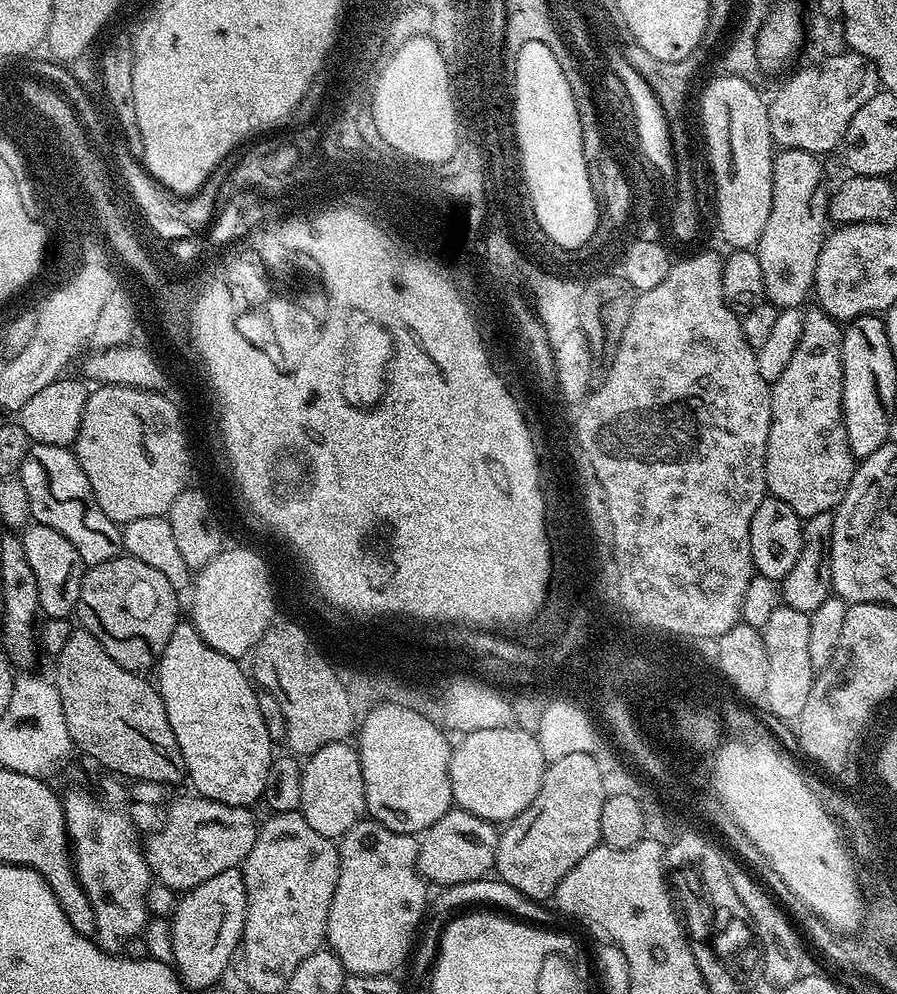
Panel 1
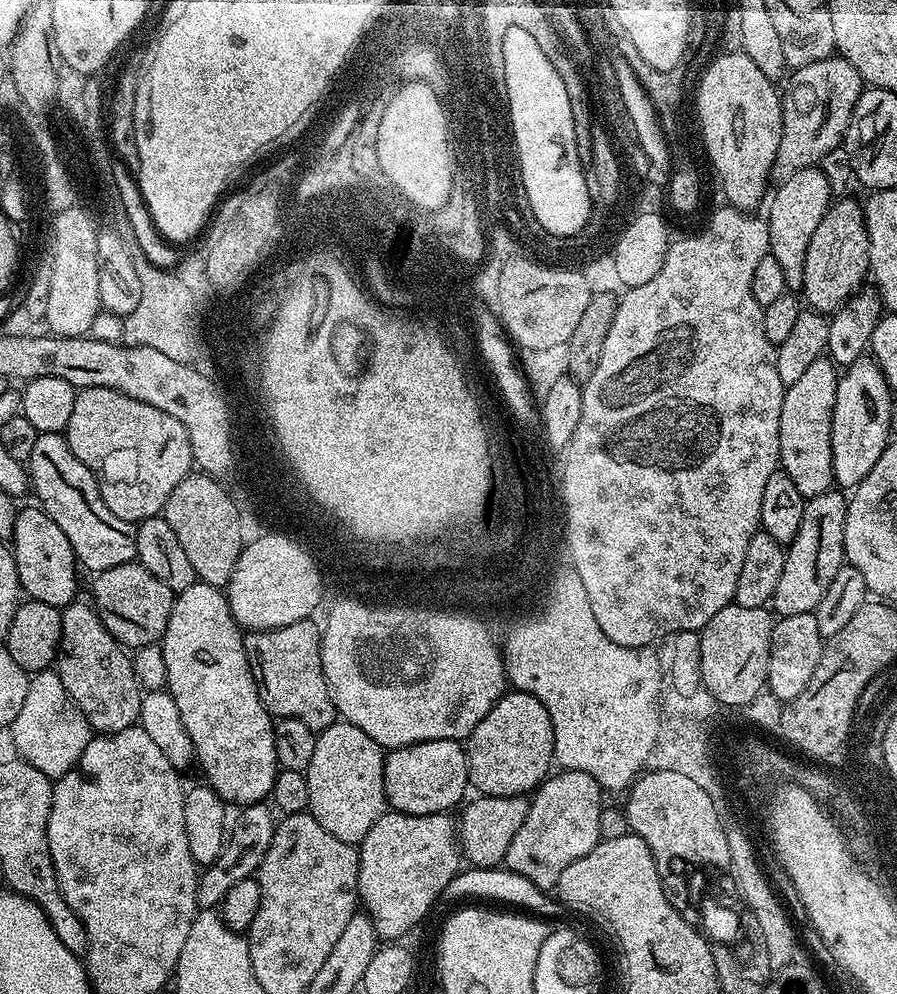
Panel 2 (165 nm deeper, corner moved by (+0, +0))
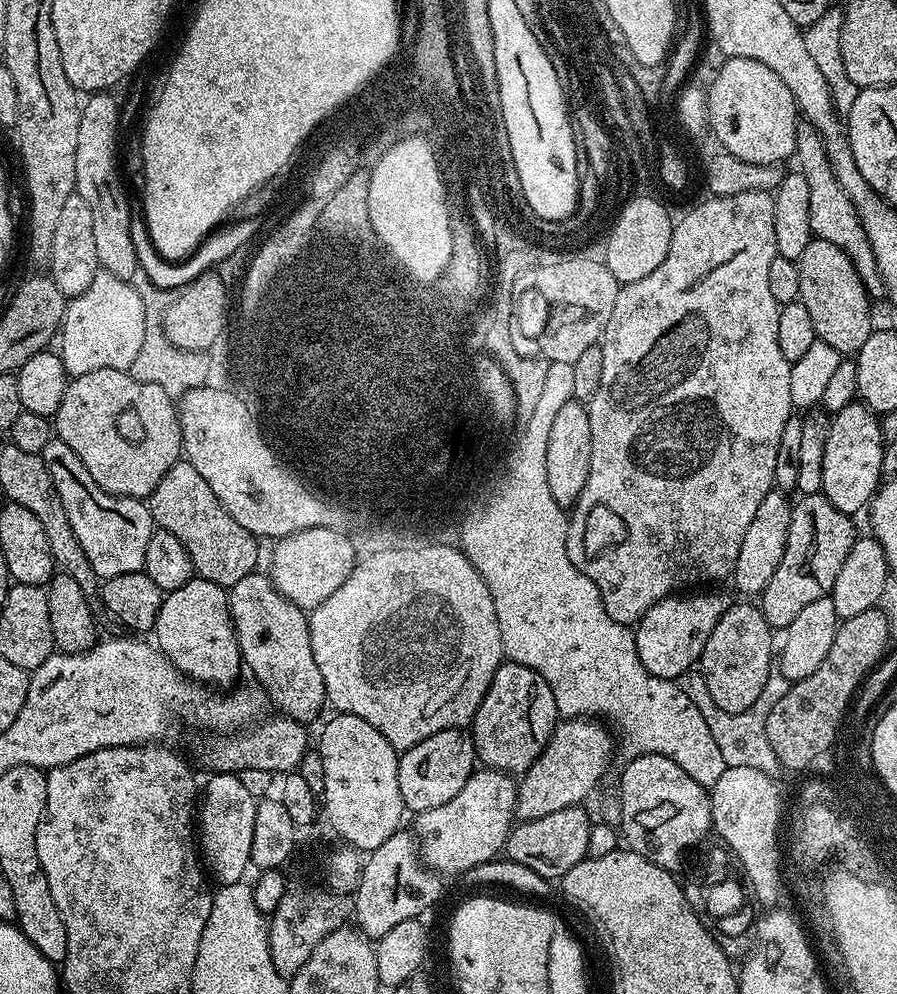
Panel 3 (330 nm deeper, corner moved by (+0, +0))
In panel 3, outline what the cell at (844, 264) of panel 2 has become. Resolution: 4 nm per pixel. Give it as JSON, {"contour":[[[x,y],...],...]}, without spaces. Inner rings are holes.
{"contour":[[[813,238],[806,250],[802,250],[796,269],[800,283],[799,299],[806,310],[810,310],[810,318],[814,318],[816,339],[826,342],[826,346],[834,346],[834,350],[841,354],[855,354],[874,330],[873,301],[850,258],[833,242]]]}

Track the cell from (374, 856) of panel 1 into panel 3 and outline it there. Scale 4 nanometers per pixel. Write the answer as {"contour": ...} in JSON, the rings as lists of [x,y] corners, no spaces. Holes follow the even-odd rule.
{"contour":[[[477,767],[472,776],[466,778],[466,786],[462,786],[450,802],[415,817],[414,837],[419,844],[420,859],[433,872],[445,877],[459,877],[472,867],[497,859],[504,852],[508,833],[514,827],[517,787],[517,781],[509,773]]]}

